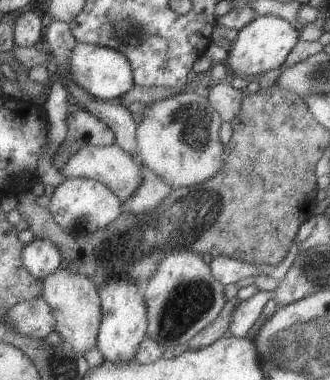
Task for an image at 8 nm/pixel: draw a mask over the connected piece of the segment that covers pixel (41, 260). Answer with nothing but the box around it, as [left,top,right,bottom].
[21,236,62,280]

